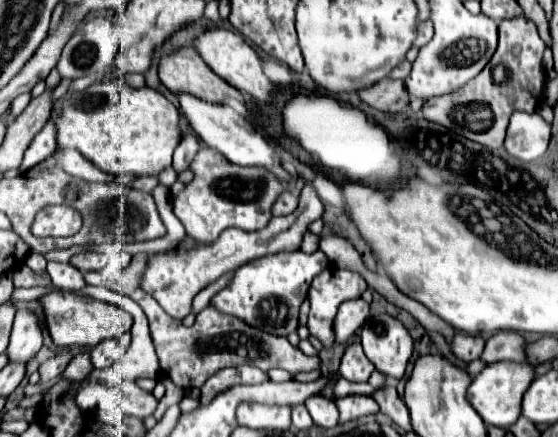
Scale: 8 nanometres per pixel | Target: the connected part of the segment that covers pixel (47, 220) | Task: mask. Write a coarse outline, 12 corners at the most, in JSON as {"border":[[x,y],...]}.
{"border":[[70,206],[50,208],[38,218],[40,236],[72,236],[80,214]]}

